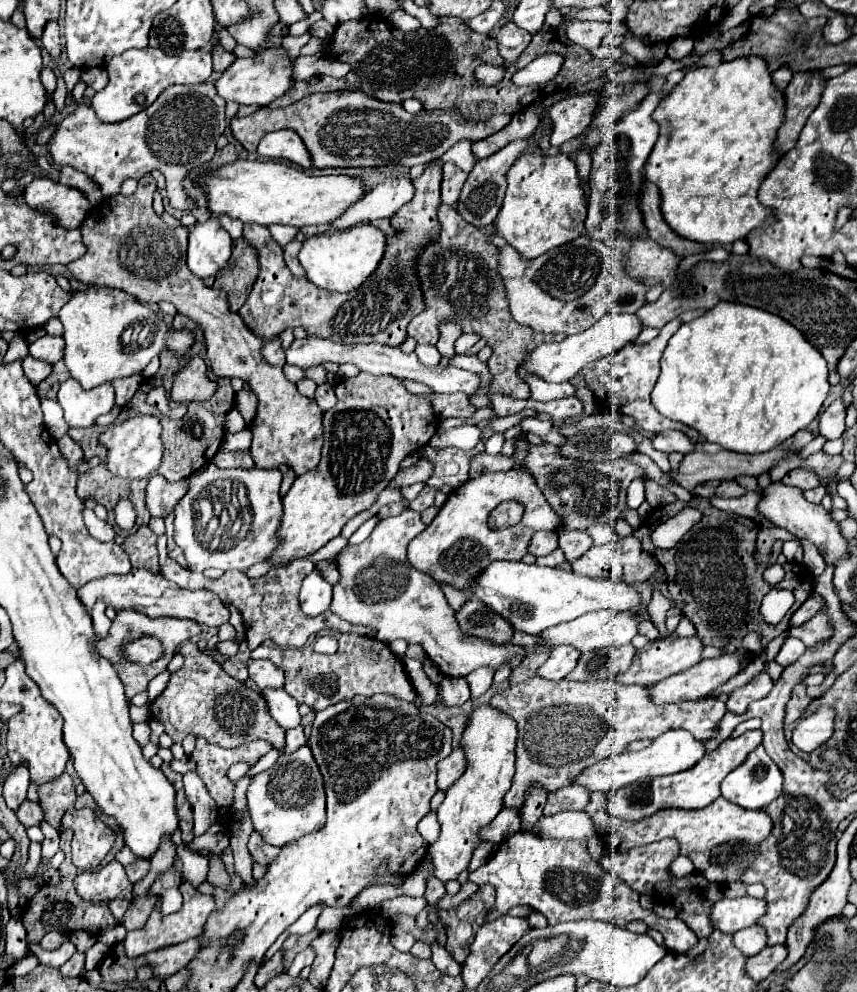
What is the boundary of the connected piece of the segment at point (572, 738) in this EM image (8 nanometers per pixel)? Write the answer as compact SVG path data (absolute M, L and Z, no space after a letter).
M528 677L522 683L510 685L502 691L496 691L492 697L492 705L508 713L518 723L518 745L516 745L516 775L510 791L504 797L504 807L520 809L526 801L526 793L530 785L540 785L546 793L558 791L570 781L574 781L576 773L582 773L590 765L604 761L612 755L622 755L628 751L628 745L638 739L656 739L670 729L690 731L698 741L712 739L720 719L726 713L726 704L718 699L698 699L676 705L654 705L646 695L646 689L640 685L618 685L614 681L548 681L542 677Z

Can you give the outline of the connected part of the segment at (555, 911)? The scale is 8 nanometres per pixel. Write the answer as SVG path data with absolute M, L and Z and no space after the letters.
M518 831L502 841L496 853L482 867L470 873L470 881L476 885L490 883L496 887L496 905L494 911L488 913L488 921L506 915L508 909L516 905L528 905L540 911L548 919L548 925L562 921L600 919L626 927L632 919L640 919L650 929L656 929L664 935L664 945L672 953L686 953L698 943L694 931L690 931L682 919L662 919L652 909L642 909L638 903L640 895L634 893L634 889L630 889L622 879L606 873L600 863L588 855L582 841L546 839L536 837L534 833Z

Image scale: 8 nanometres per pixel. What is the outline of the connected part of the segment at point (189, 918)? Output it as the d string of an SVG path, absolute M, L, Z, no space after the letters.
M188 881L182 883L180 891L182 891L182 895L184 895L184 905L182 905L180 911L176 911L176 913L164 917L162 913L158 913L158 911L160 911L160 903L158 903L158 905L154 907L152 915L148 917L146 925L144 925L142 929L130 931L130 933L126 935L126 939L122 941L122 945L124 945L124 951L126 951L126 955L128 955L130 959L136 959L136 957L140 957L140 955L146 955L146 953L156 951L156 949L162 949L162 947L170 947L170 945L176 945L176 943L188 941L188 939L194 939L194 937L198 937L198 935L202 933L202 925L206 923L208 915L216 909L212 895L202 895L202 893L200 893L194 885L190 885Z

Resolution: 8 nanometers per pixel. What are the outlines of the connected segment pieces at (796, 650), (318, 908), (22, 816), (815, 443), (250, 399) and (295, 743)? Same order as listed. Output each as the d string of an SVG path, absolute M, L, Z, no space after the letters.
M788 637L786 643L782 645L780 653L776 655L776 663L786 667L786 665L792 665L794 661L798 661L798 657L802 657L802 653L806 651L806 645L800 641L800 639L794 639L794 637Z
M315 905L303 913L297 921L288 927L280 937L278 937L278 941L270 947L270 951L268 951L266 957L272 957L272 955L282 947L283 942L290 935L305 935L311 932L315 928L317 920L325 908L324 905Z
M24 801L20 805L20 809L16 811L16 815L24 827L32 827L32 825L42 823L42 809L38 807L38 803L32 803L32 801Z
M818 435L818 437L814 437L814 439L812 439L812 441L810 441L810 443L804 447L804 449L800 449L800 451L798 451L798 455L800 455L802 459L806 459L806 457L810 457L812 453L820 451L824 443L826 443L826 439L824 439L822 435Z
M242 389L240 393L236 393L236 405L234 407L240 411L240 415L244 417L246 425L250 425L250 421L254 419L256 405L258 405L258 399L250 389Z
M298 725L296 729L286 731L286 753L292 753L306 743L308 743L308 739L304 737L304 727L302 725Z

